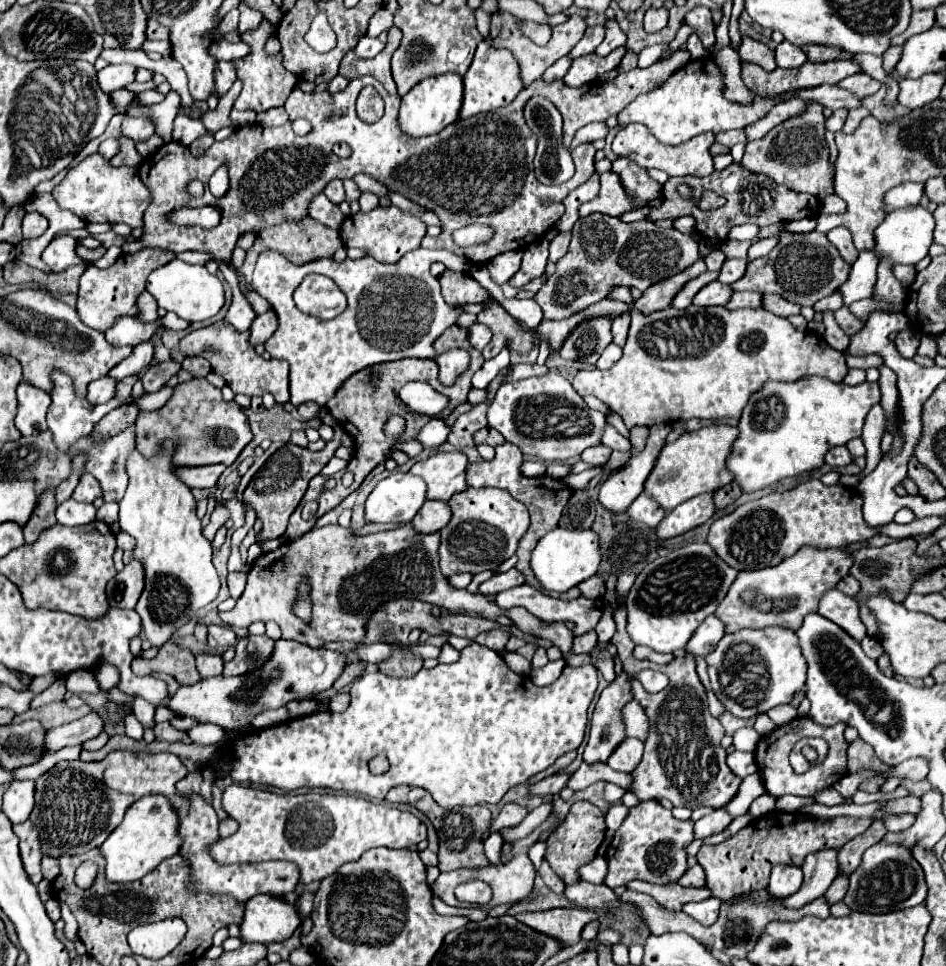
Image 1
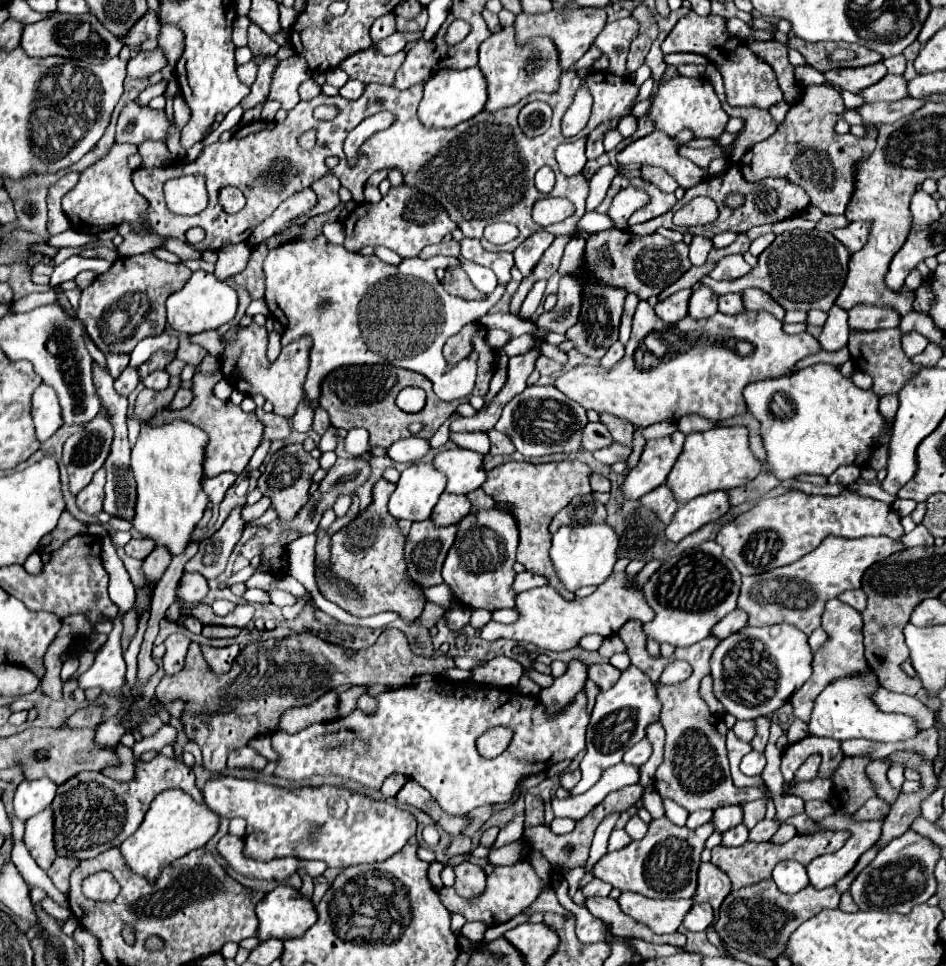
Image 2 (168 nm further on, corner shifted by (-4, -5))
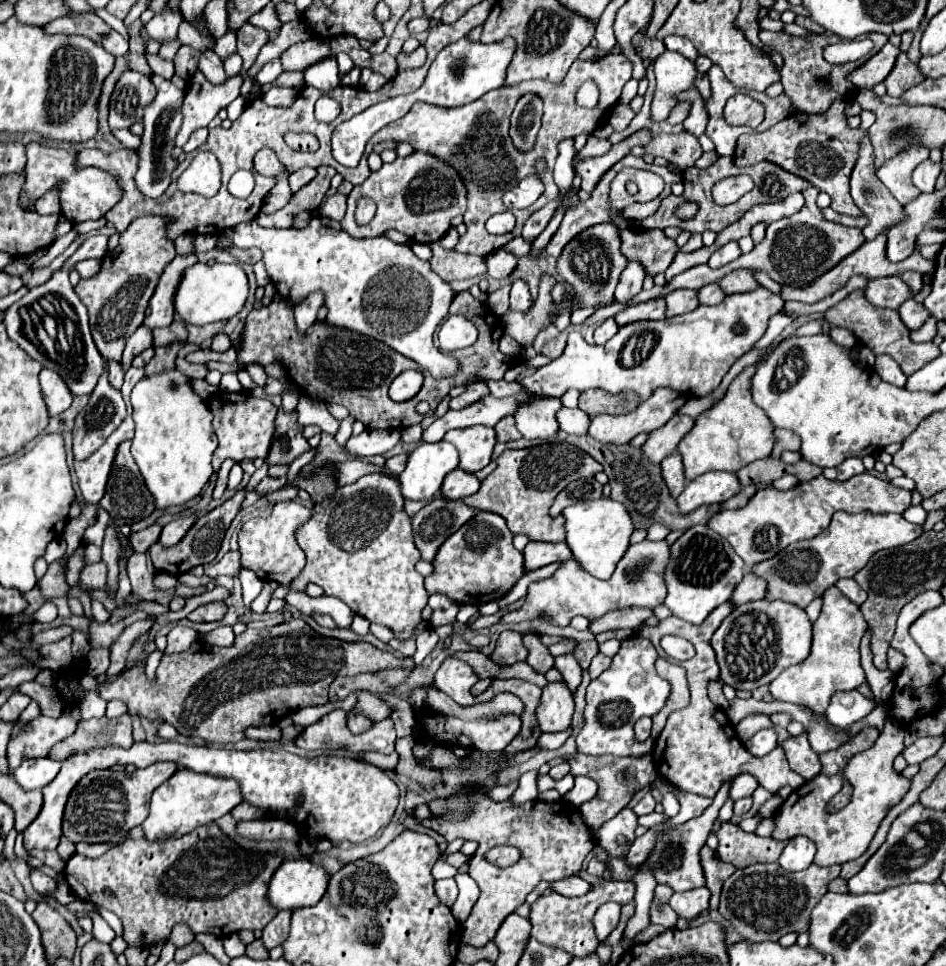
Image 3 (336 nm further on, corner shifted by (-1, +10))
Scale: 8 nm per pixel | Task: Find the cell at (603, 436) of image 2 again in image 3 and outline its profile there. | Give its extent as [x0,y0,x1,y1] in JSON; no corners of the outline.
[558,407,590,435]

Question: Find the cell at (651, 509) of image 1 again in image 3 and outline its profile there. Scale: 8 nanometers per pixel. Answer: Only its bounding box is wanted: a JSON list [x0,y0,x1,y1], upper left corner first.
[662,453,684,497]

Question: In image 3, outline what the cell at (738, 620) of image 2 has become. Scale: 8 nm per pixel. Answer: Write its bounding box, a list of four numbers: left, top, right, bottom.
[730,573,766,605]

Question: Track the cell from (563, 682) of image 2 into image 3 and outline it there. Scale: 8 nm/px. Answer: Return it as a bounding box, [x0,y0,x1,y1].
[536,681,574,733]

